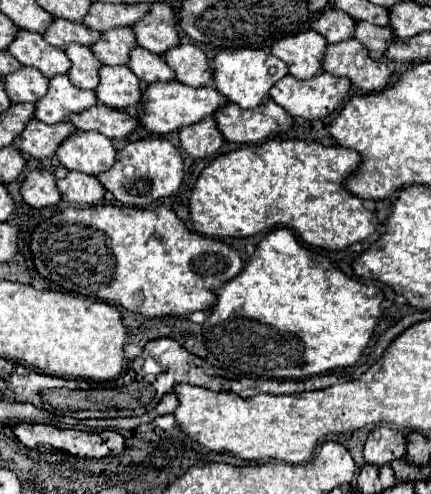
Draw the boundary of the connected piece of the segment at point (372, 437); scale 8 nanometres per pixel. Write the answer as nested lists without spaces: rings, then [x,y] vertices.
[[[376,427],[370,431],[366,445],[364,445],[364,461],[368,465],[384,467],[400,457],[404,457],[406,437],[400,431],[388,427]]]

